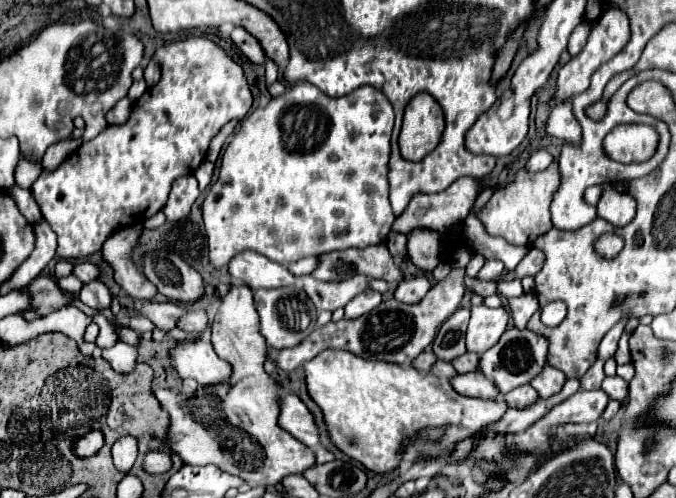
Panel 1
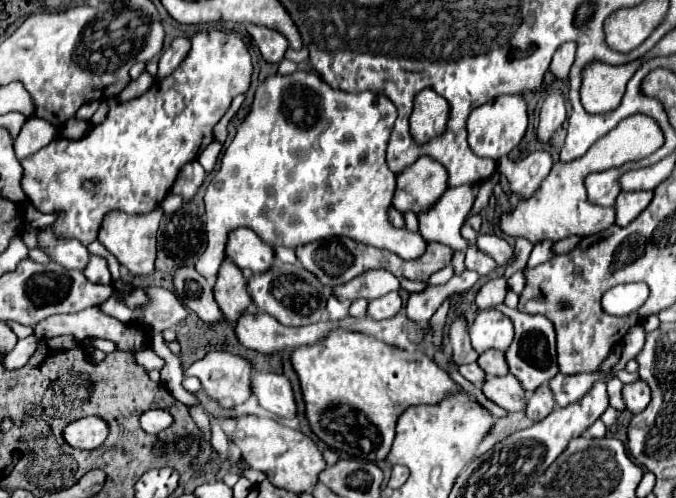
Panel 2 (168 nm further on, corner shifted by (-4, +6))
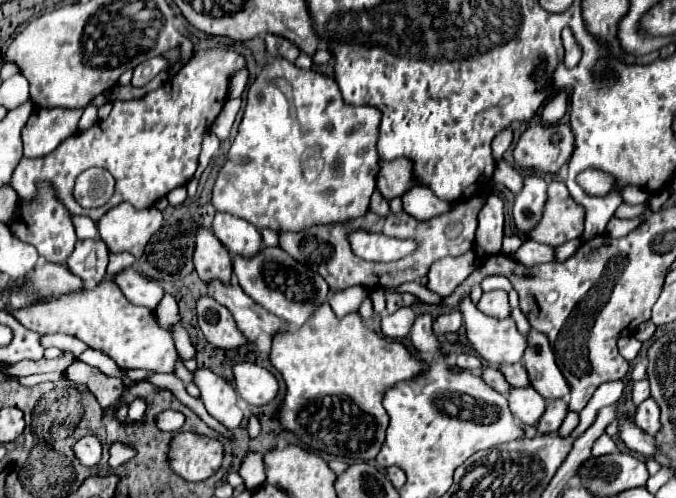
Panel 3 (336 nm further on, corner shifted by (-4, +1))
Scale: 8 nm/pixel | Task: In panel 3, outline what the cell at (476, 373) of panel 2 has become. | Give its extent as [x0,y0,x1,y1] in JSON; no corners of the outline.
[482,366,512,396]

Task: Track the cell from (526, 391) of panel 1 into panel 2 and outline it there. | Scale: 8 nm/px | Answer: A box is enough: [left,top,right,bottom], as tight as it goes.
[526,383,556,421]

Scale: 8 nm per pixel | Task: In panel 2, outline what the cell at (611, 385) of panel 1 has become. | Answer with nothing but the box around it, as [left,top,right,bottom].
[622,379,650,415]

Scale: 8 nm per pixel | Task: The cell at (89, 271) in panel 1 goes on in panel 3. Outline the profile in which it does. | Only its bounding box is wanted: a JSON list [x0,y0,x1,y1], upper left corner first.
[8,182,78,262]

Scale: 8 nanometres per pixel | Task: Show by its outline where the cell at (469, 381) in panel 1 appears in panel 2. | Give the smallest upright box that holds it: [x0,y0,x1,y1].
[482,375,526,411]

